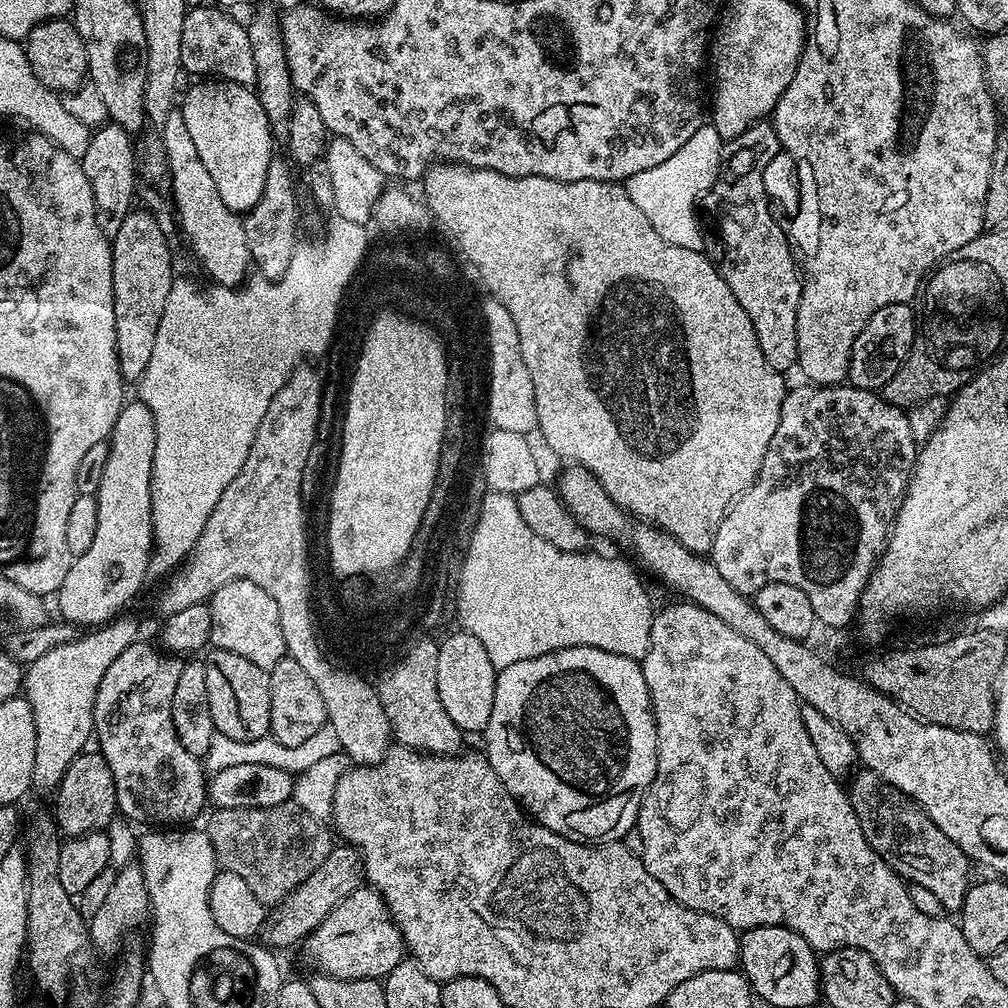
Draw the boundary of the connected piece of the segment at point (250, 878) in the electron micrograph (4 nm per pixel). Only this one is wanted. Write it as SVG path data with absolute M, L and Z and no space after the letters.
M292 799L276 806L220 808L209 814L204 831L214 846L217 865L244 879L266 908L279 904L334 847L333 833Z

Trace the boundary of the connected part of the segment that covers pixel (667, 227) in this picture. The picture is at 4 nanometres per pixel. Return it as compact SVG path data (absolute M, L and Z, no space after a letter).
M704 122L683 146L666 162L658 162L658 166L650 166L650 170L642 170L628 177L626 187L634 206L650 218L650 226L666 238L666 242L674 242L674 246L686 246L686 250L704 252L704 240L700 237L700 228L696 225L696 203L711 192L716 176L720 173L724 144L718 130L714 130L711 122Z

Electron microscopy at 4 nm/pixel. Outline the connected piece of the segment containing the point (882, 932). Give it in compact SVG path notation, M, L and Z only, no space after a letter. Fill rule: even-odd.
M691 602L676 603L680 604L668 604L661 612L659 609L653 615L648 652L642 661L646 686L652 699L652 713L656 719L656 773L642 798L638 817L638 827L645 847L642 859L646 870L650 870L650 874L654 874L654 878L658 878L658 882L662 882L662 886L666 886L668 893L682 906L716 916L731 928L747 930L758 926L782 926L806 938L808 945L820 954L833 952L835 948L857 948L870 954L878 970L882 970L883 975L890 974L886 982L890 982L897 997L902 995L902 990L906 990L902 980L920 980L926 986L926 982L936 984L938 978L950 976L948 964L954 964L956 968L960 964L958 952L964 954L966 948L970 948L966 938L962 938L959 923L952 921L951 924L948 921L951 919L921 914L914 907L914 902L910 902L908 884L866 842L852 803L848 801L847 791L841 781L832 776L826 766L822 766L822 758L818 758L818 750L814 742L810 742L810 734L806 734L806 722L802 722L800 713L802 705L796 699L794 690L790 690L786 678L778 674L774 662L770 662L770 658L766 658L766 654L762 654L762 650L750 642L750 638L742 638L738 630L730 630L722 618L714 618L710 610L702 610ZM902 968L920 968L920 978L916 980L914 974L910 974L912 978L906 978Z

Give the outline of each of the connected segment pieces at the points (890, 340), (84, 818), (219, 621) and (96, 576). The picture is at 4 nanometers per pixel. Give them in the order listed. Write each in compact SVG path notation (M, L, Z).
M911 303L882 306L882 310L872 315L858 338L854 338L848 367L851 387L880 390L886 382L890 382L890 378L894 378L901 362L908 357L908 349L916 337L916 317L917 313Z
M86 750L76 756L55 789L55 796L52 816L57 831L66 838L105 829L115 819L118 810L113 774L104 756L96 750Z
M231 580L219 588L210 598L210 644L212 648L230 650L242 654L254 666L271 670L275 664L285 659L284 631L280 621L278 602L249 580Z
M136 398L125 403L107 441L109 457L96 497L97 528L90 548L75 557L58 593L65 621L77 626L103 626L121 615L140 592L152 564L152 503L150 482L154 466L154 414Z

